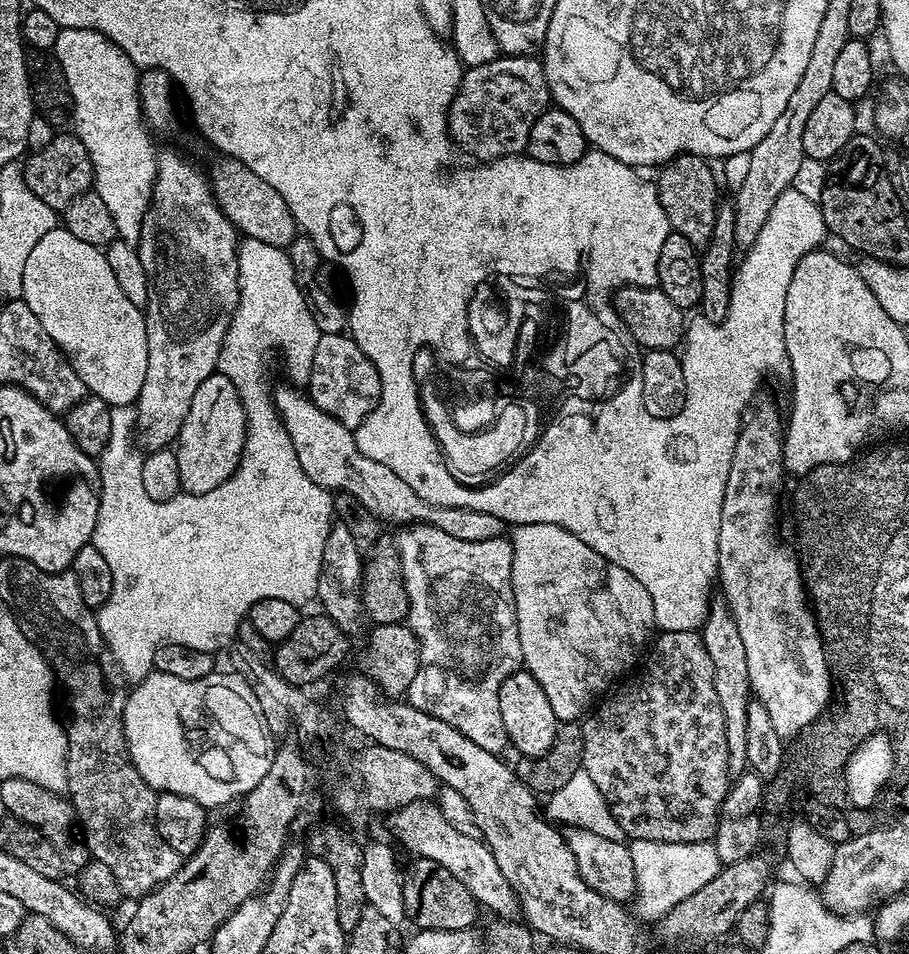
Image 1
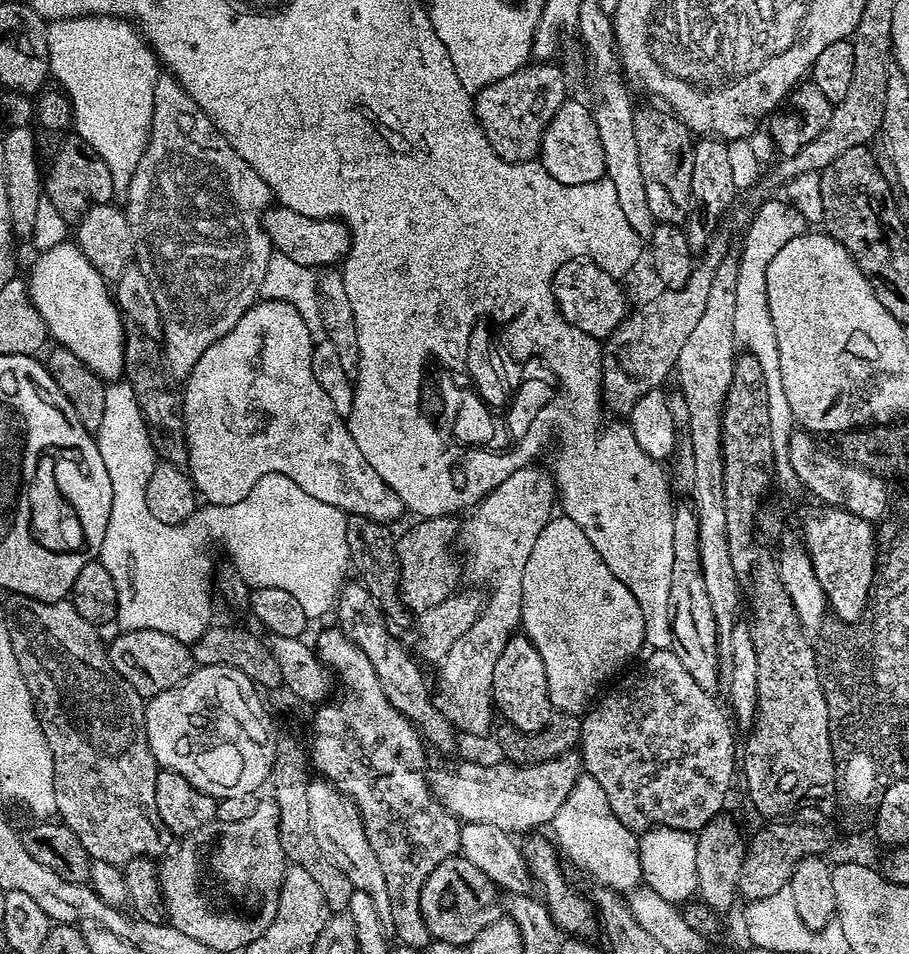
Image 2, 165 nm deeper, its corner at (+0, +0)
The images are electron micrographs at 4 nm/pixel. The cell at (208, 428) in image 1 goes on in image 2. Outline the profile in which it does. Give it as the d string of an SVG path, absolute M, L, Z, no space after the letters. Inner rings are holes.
M261 299L248 308L238 318L234 330L218 338L183 381L184 434L188 440L186 471L197 493L203 499L205 496L209 505L242 502L254 490L258 478L282 474L290 482L298 482L310 498L330 502L330 506L338 506L349 516L393 522L405 515L404 503L364 461L347 423L334 410L334 402L326 398L326 390L318 386L312 369L313 347L310 330L306 330L306 322L302 322L302 314L294 306L281 300Z

